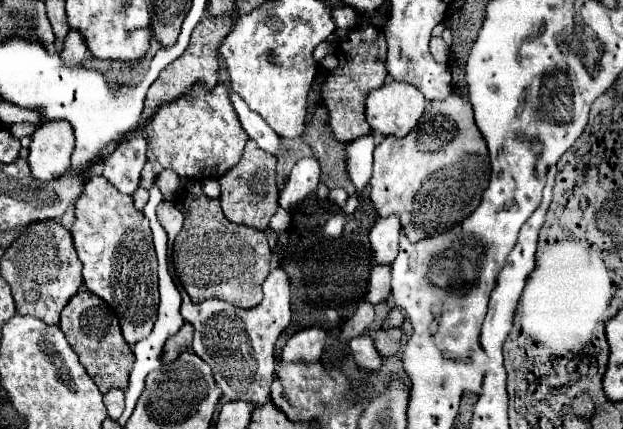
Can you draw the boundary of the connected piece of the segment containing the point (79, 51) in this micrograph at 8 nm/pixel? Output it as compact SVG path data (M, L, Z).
M71 30L63 42L61 50L61 60L67 66L89 66L93 62L93 54L89 52L85 44L85 36L77 30Z

